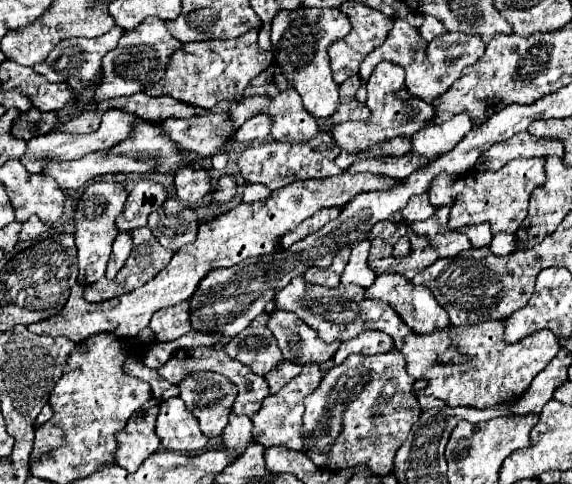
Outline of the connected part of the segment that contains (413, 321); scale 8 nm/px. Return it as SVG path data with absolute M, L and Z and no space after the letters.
M383 273L383 275L377 275L375 283L367 289L365 295L369 299L387 301L399 313L399 317L409 325L409 329L413 329L417 333L429 333L433 329L441 329L441 327L449 325L449 317L447 317L445 309L435 301L433 293L429 289L425 289L425 287L411 285L411 281L405 279L405 277L401 277L399 273Z

